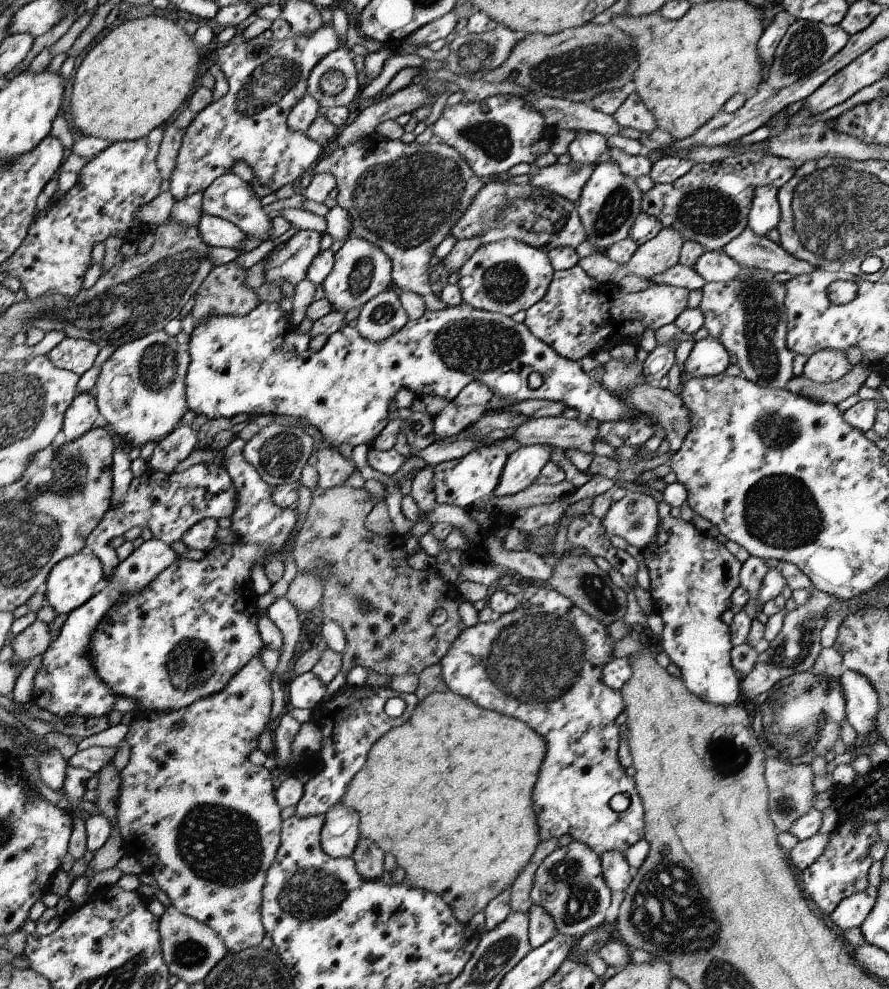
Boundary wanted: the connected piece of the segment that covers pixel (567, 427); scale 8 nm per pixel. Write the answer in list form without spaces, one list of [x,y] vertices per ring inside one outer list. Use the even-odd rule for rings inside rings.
[[[542,417],[530,419],[519,426],[514,434],[522,446],[548,445],[560,448],[578,448],[592,454],[594,440],[601,424],[596,419],[581,422],[579,419],[561,417]]]

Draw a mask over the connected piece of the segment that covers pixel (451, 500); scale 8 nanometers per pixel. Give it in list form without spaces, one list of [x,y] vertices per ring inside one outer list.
[[[483,445],[460,458],[433,466],[433,489],[437,504],[450,504],[450,506],[466,509],[492,495],[500,480],[508,455],[501,447]]]

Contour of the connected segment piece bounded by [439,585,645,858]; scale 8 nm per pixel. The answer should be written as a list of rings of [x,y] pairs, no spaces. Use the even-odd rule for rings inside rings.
[[[528,585],[522,591],[522,598],[528,602],[528,608],[515,608],[512,612],[494,617],[487,623],[478,623],[473,627],[465,628],[459,637],[452,642],[448,652],[440,659],[440,666],[444,682],[447,684],[448,690],[459,694],[460,696],[469,698],[488,710],[496,710],[509,717],[517,718],[528,724],[534,732],[537,732],[545,740],[547,746],[544,760],[540,765],[537,774],[536,786],[532,790],[532,802],[534,802],[534,810],[537,818],[537,828],[539,829],[539,839],[547,841],[550,839],[559,839],[561,836],[570,834],[574,841],[584,843],[589,846],[590,850],[600,858],[608,851],[620,851],[625,853],[635,842],[645,838],[645,820],[643,804],[638,794],[634,777],[626,774],[625,768],[620,765],[618,760],[618,742],[620,742],[620,728],[616,726],[616,718],[624,710],[624,701],[622,693],[618,689],[611,689],[602,682],[602,671],[605,664],[615,658],[613,648],[616,641],[613,641],[607,633],[606,627],[592,618],[587,612],[578,608],[569,598],[562,596],[550,587]],[[614,794],[629,794],[630,804],[625,811],[616,812],[610,808],[610,798]]]

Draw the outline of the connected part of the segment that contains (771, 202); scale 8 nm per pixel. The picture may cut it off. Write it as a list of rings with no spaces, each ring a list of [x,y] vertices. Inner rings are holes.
[[[775,186],[758,187],[751,200],[747,225],[758,236],[766,237],[772,228],[777,228],[780,217],[777,188]]]

